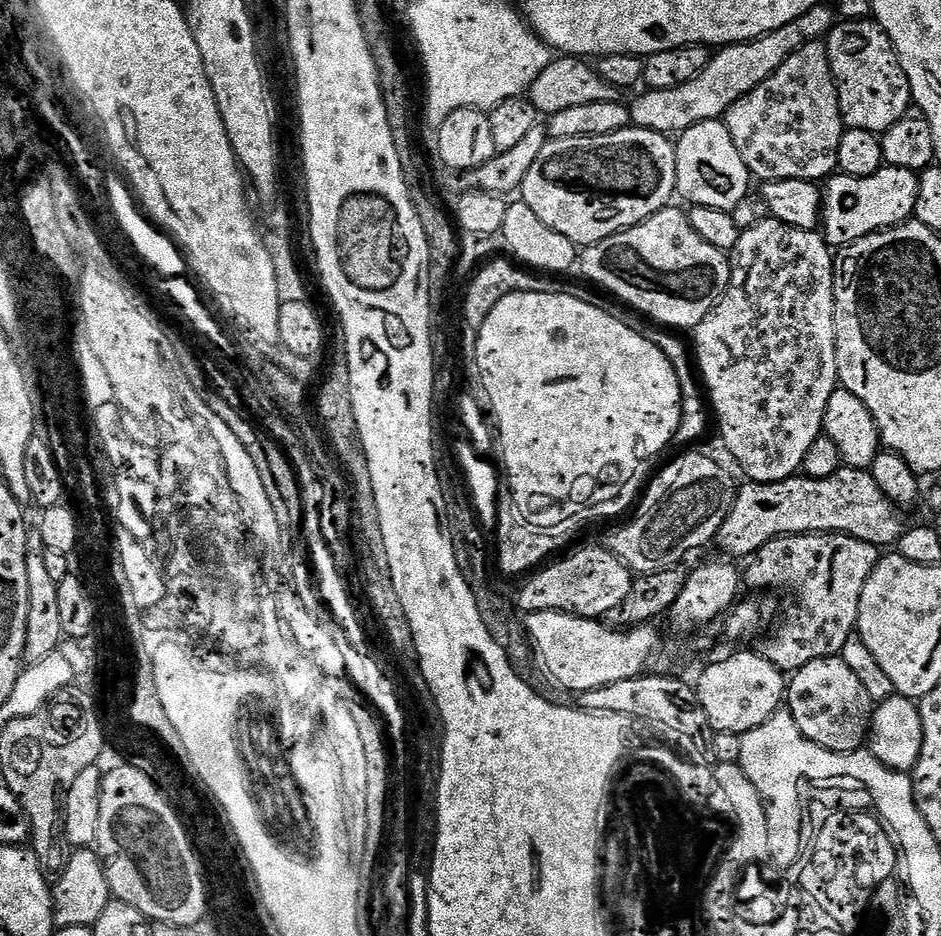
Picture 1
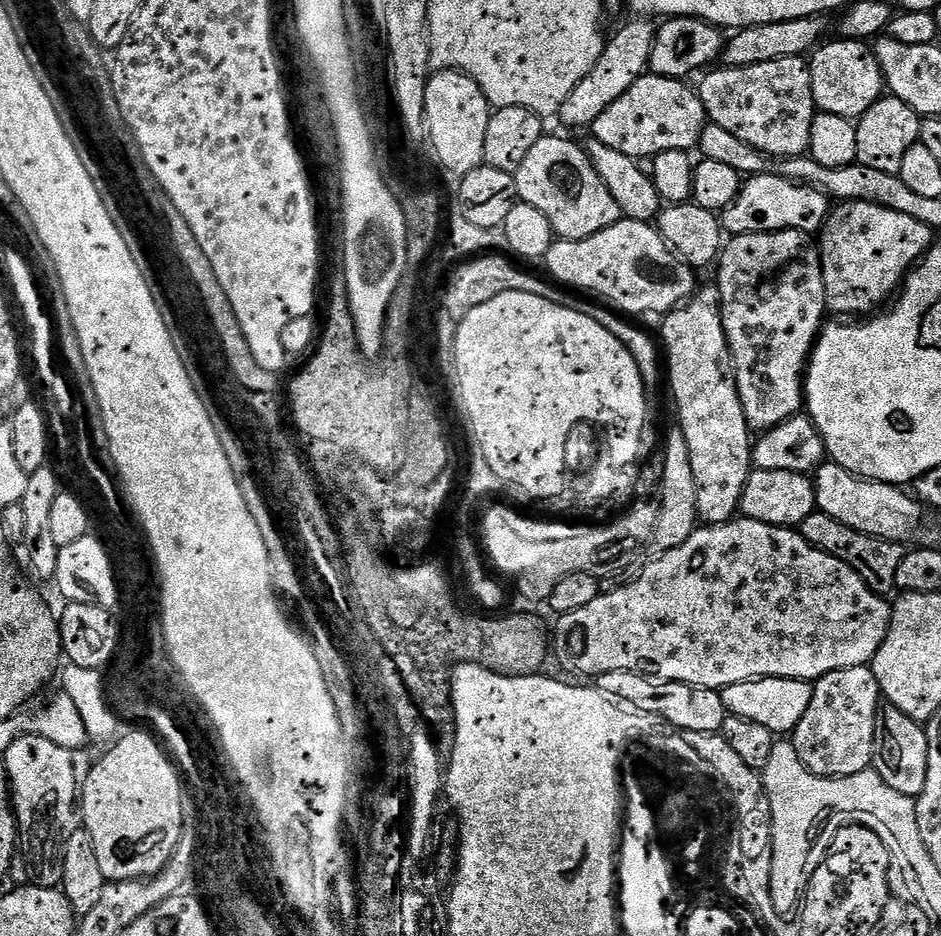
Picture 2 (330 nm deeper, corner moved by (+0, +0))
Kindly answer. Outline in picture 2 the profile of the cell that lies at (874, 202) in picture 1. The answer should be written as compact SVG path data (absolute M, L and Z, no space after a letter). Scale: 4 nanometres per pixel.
M769 170L758 176L747 177L741 183L736 201L728 205L720 216L720 227L729 237L782 230L816 234L823 229L829 215L830 200L823 192L794 180L785 180L783 176Z

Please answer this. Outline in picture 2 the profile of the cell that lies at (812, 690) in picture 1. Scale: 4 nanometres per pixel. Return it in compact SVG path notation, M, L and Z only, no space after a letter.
M871 667L834 670L812 684L812 697L802 722L790 733L801 762L816 776L853 776L869 771L878 752L878 717L882 697Z

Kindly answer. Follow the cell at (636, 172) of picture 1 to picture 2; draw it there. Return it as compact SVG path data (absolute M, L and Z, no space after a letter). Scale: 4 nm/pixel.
M545 134L538 146L526 154L522 166L518 166L514 175L517 197L523 203L534 206L534 210L542 210L542 214L550 218L552 231L559 239L584 240L621 219L614 194L610 194L606 182L602 182L587 151L572 140Z

